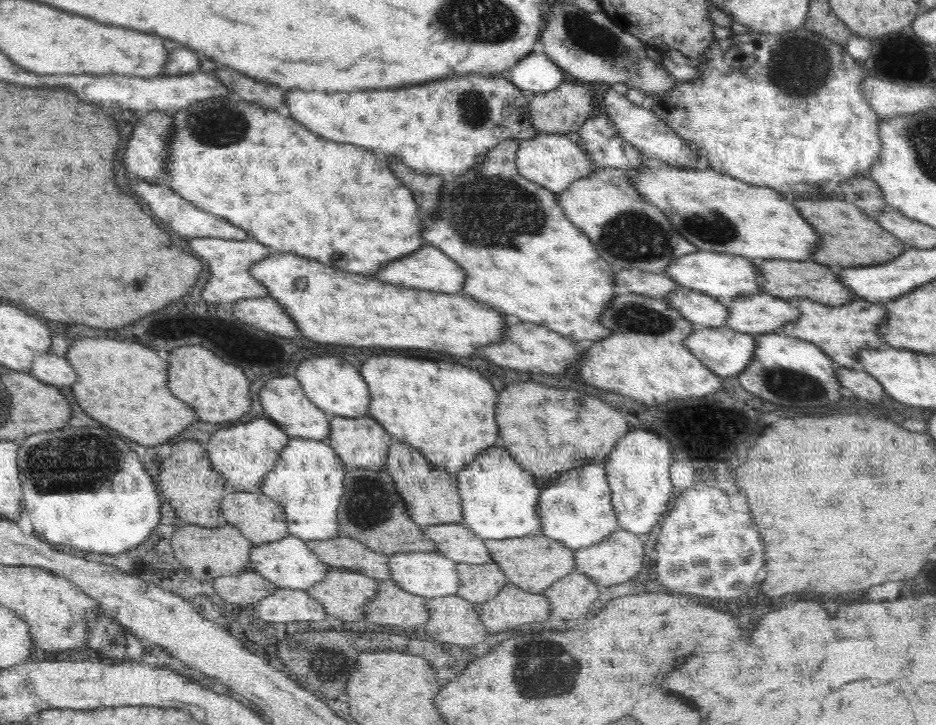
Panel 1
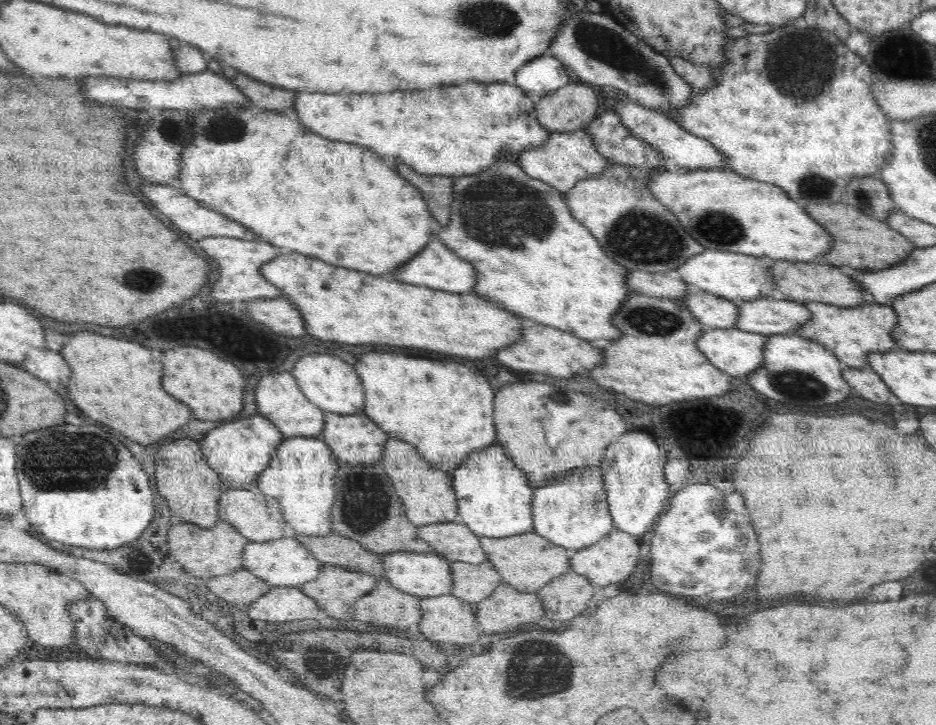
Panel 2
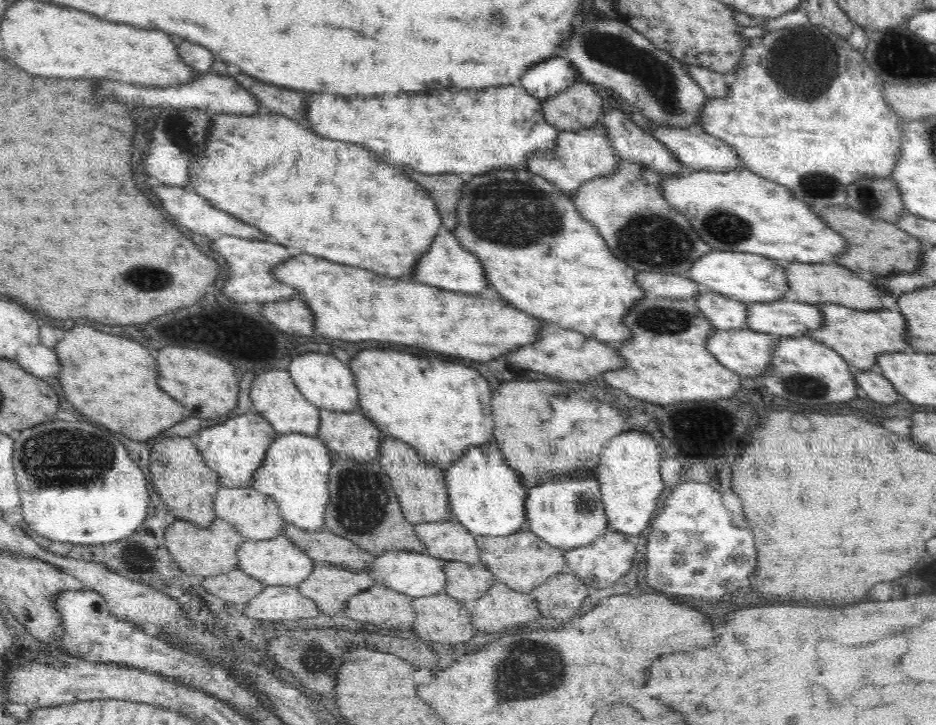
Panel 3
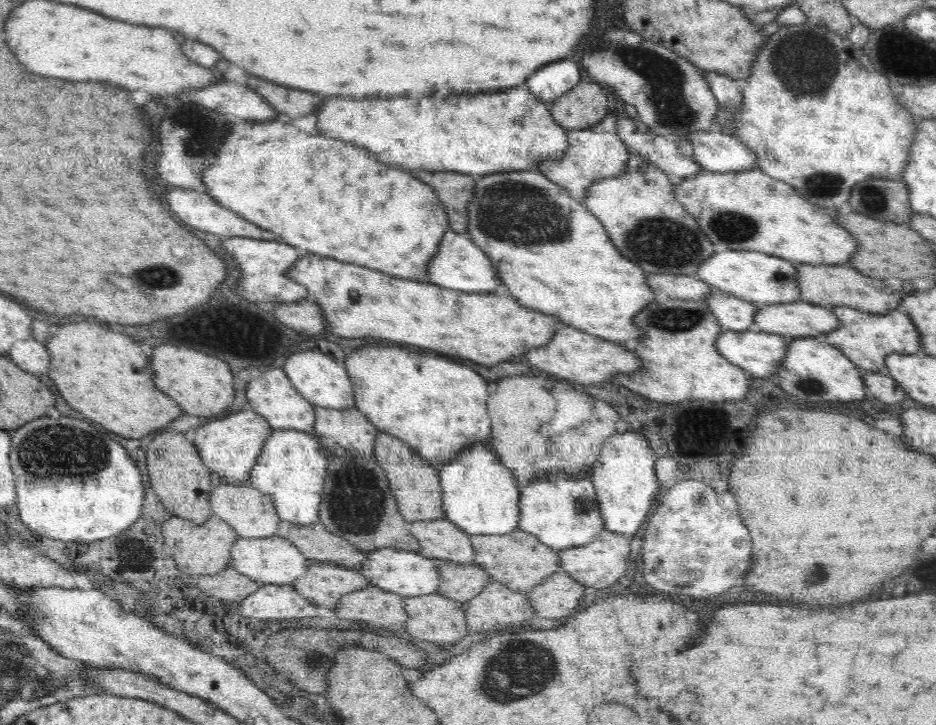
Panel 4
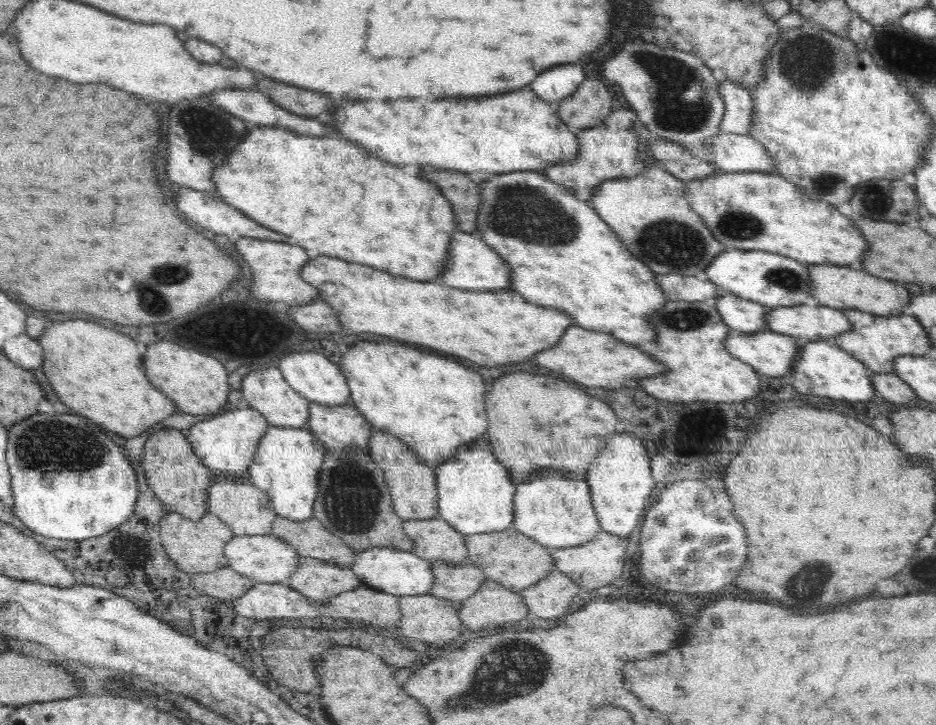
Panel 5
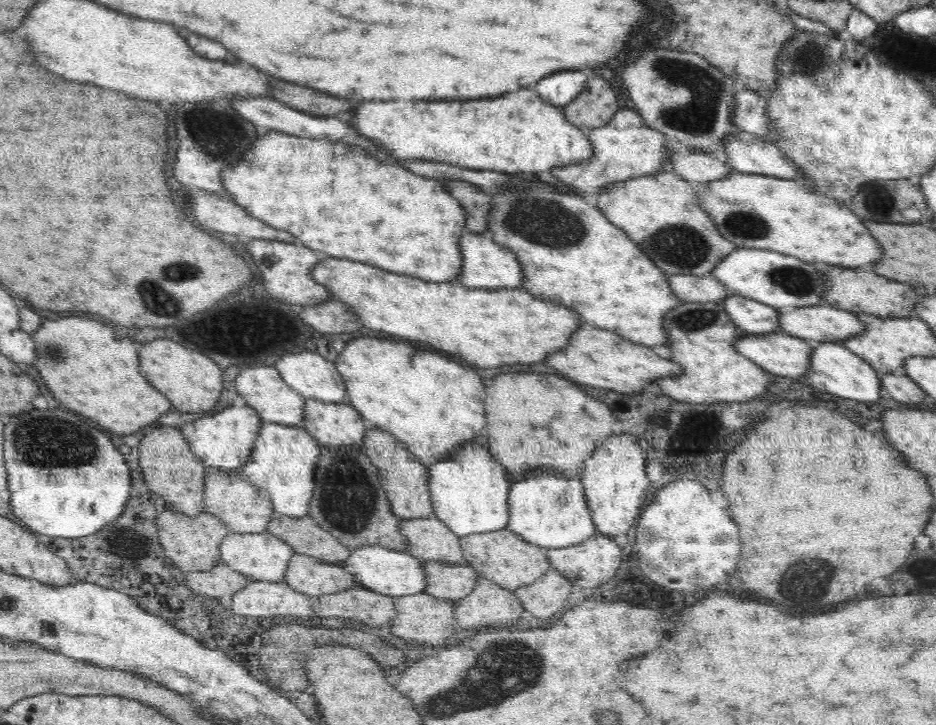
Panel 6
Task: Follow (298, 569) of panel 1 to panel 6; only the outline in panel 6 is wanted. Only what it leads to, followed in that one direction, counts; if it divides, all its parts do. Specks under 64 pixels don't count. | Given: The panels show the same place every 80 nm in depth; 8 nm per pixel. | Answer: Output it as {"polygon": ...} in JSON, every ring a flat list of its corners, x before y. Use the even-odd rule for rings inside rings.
{"polygon":[[267,530,260,533,230,533,220,544,221,559,232,570,241,572,249,581,282,582,294,549,284,541,272,536]]}

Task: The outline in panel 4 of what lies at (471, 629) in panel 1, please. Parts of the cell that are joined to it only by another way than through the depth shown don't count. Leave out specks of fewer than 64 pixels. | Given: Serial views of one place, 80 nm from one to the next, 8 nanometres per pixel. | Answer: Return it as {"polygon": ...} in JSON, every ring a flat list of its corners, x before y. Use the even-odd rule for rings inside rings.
{"polygon":[[436,592,422,596,405,597,402,603,404,603,404,610,410,616,404,623,406,624,405,630,408,630,410,637,425,640,429,646,434,646,434,644,451,646,460,643,470,633,464,616,465,606,460,601,446,598]]}

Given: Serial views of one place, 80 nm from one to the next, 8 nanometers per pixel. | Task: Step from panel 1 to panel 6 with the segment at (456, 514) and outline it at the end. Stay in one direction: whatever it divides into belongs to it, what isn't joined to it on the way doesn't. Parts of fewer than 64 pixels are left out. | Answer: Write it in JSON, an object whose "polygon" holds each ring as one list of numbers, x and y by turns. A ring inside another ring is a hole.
{"polygon":[[369,426,362,444,363,452,372,464,378,467,382,487,390,503,390,510,399,518,416,519,434,517,430,491,428,491,428,468,422,466,417,458,410,454,410,449,392,434,382,430,372,430]]}

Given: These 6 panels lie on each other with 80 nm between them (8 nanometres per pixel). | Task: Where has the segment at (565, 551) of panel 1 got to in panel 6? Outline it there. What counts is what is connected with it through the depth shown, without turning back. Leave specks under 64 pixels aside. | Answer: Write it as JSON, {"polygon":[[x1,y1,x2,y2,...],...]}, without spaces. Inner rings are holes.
{"polygon":[[507,528,499,531,476,533,459,537,459,539,465,562,474,567,479,576,509,591,532,584,534,580,539,579,551,569,544,548,526,542]]}

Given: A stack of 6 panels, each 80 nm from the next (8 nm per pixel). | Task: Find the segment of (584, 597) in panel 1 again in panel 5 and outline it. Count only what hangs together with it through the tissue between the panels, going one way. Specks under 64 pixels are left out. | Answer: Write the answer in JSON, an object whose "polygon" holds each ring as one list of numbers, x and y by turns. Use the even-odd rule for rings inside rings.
{"polygon":[[554,570,536,584,520,590,518,594,524,599,529,612,550,620,568,612,568,608,572,606,572,598,578,594,580,588,582,587,570,577]]}

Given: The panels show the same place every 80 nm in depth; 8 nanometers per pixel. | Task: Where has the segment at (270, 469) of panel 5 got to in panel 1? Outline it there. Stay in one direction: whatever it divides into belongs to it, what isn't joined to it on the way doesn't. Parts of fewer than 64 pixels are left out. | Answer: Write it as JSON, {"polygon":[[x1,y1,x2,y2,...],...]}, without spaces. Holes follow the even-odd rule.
{"polygon":[[290,439,276,466,264,476,261,492,282,505,290,535,303,541,330,540,343,534,338,523,338,506,344,494,346,472,328,440]]}

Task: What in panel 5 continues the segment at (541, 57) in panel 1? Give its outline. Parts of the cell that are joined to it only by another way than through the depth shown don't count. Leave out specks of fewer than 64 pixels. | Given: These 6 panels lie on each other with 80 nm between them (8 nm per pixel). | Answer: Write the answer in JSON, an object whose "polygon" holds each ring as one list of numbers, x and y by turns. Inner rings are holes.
{"polygon":[[564,64,564,66,554,66,550,70,540,72,530,88,537,94,538,98,546,102,560,102,568,98,574,91,578,90,586,78,582,66,578,64]]}

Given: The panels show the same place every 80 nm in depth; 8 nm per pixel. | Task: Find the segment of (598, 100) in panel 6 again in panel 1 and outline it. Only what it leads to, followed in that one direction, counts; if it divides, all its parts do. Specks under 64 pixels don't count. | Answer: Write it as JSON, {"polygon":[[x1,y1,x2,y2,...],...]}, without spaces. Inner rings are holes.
{"polygon":[[562,82,552,91,537,93,529,102,527,111,534,133,558,134,578,132,589,118,592,118,592,94,582,82]]}

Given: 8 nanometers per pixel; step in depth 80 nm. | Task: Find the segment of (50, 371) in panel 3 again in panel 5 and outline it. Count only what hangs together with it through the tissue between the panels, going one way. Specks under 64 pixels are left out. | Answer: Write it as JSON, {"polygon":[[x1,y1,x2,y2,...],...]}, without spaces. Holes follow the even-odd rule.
{"polygon":[[20,334,20,336,10,336,4,344,2,344,1,352,18,367,33,371,44,362,44,354,42,348,36,340,32,340,28,334]]}

